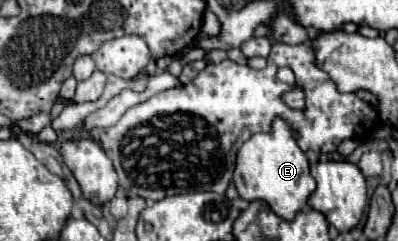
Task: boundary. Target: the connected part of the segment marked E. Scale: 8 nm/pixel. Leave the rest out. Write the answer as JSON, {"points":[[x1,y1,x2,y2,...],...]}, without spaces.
{"points":[[283,118,273,120,271,132,257,132,239,148,233,182,243,200,263,200,285,220,293,220,315,190,315,180,309,174,309,160,297,146,293,128]]}

